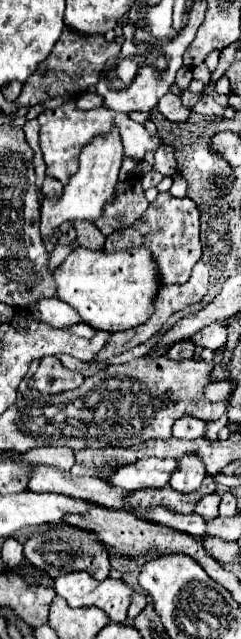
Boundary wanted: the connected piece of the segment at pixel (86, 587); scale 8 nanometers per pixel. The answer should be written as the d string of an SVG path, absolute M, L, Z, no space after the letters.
M70 572L56 578L54 590L68 602L68 606L96 606L104 610L112 622L126 620L130 596L134 592L126 582L114 578L96 584L88 572Z

